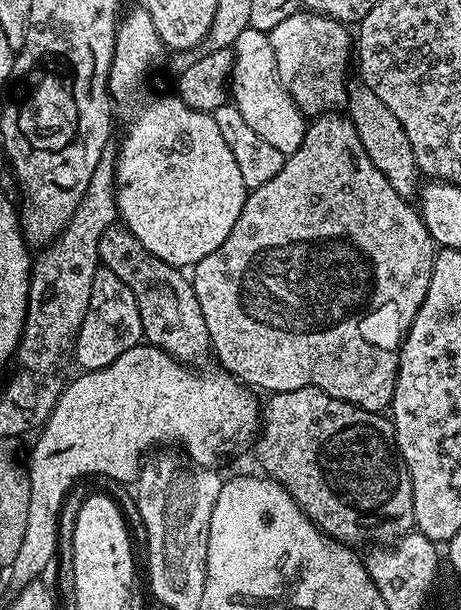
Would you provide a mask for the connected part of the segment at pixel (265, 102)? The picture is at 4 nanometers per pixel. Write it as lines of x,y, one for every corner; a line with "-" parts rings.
246,27
241,37
237,37
233,50
235,68
231,71
229,91
235,107
241,117
245,117
247,124
262,139
269,141
269,145
273,145
273,149
277,149
285,157
291,155
305,137
308,120
277,73
277,56
273,53
270,34

